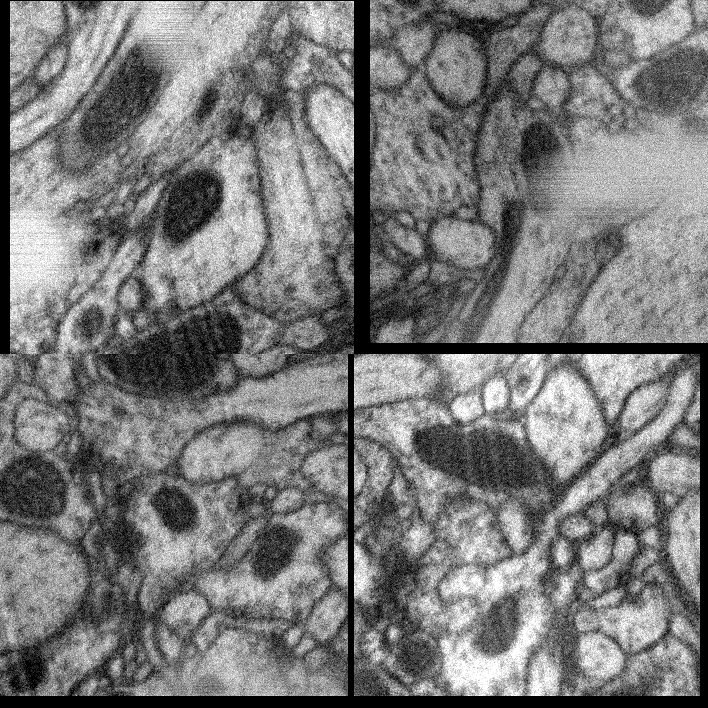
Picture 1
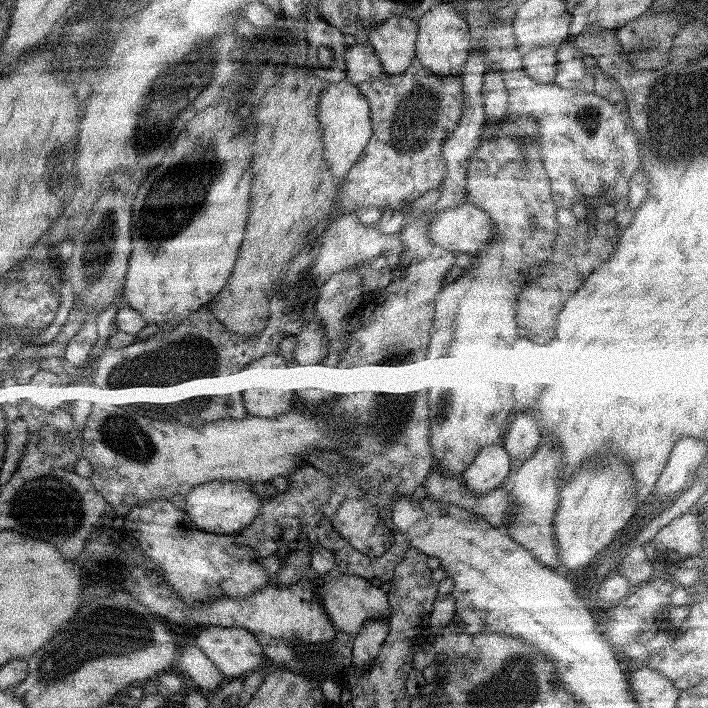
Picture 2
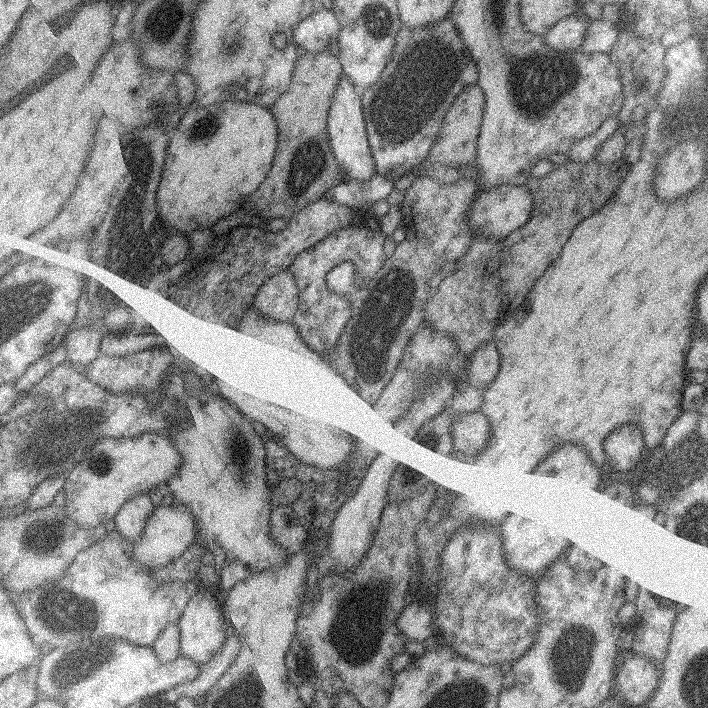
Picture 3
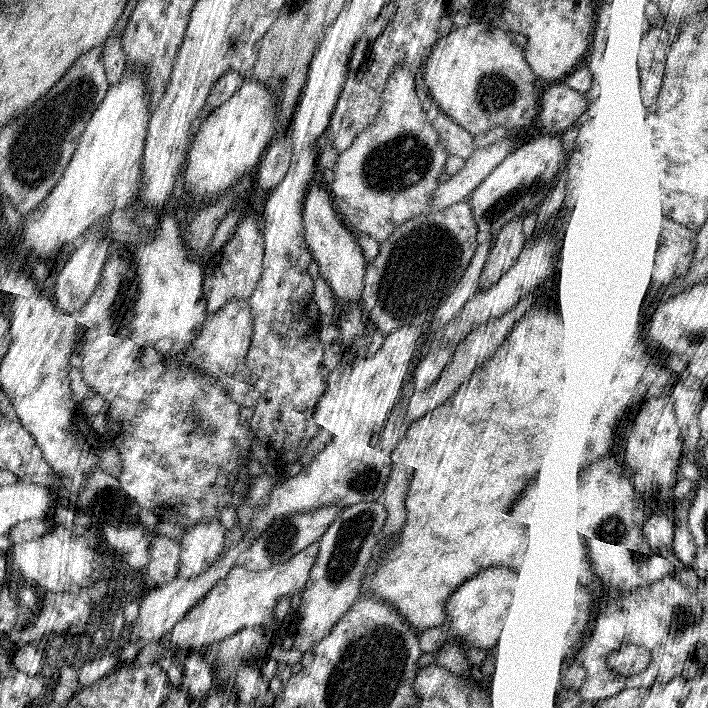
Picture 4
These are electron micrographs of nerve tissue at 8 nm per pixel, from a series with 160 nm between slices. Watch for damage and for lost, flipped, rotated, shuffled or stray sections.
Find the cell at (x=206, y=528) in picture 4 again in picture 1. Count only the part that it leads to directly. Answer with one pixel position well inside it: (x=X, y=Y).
(x=184, y=613)

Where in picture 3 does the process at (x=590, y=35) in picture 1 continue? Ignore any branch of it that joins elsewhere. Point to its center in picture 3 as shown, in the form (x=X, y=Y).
(x=547, y=2)

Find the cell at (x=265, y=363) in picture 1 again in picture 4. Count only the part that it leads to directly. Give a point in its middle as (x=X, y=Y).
(x=226, y=338)

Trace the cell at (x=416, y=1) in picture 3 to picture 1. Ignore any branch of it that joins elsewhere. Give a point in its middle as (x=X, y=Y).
(x=456, y=75)

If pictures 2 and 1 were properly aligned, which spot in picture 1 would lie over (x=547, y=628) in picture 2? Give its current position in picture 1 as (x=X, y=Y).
(x=512, y=582)

